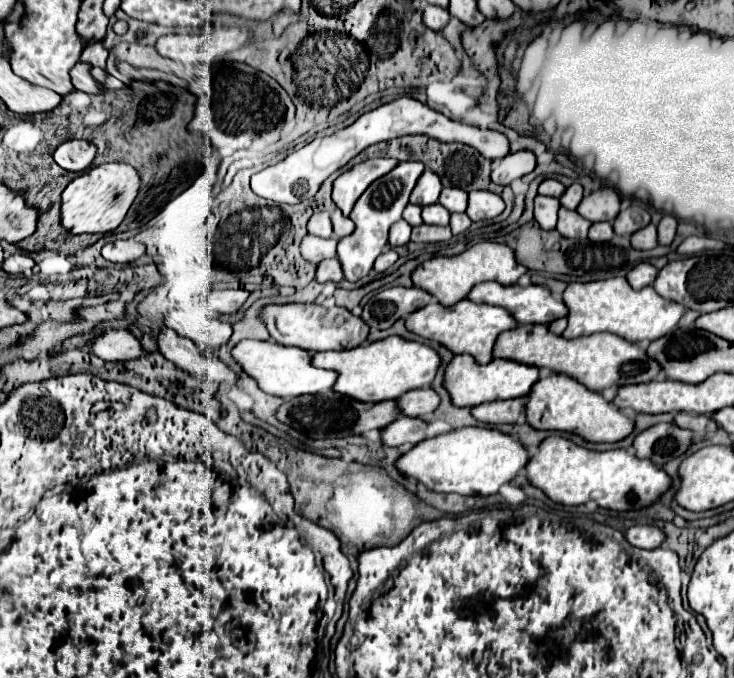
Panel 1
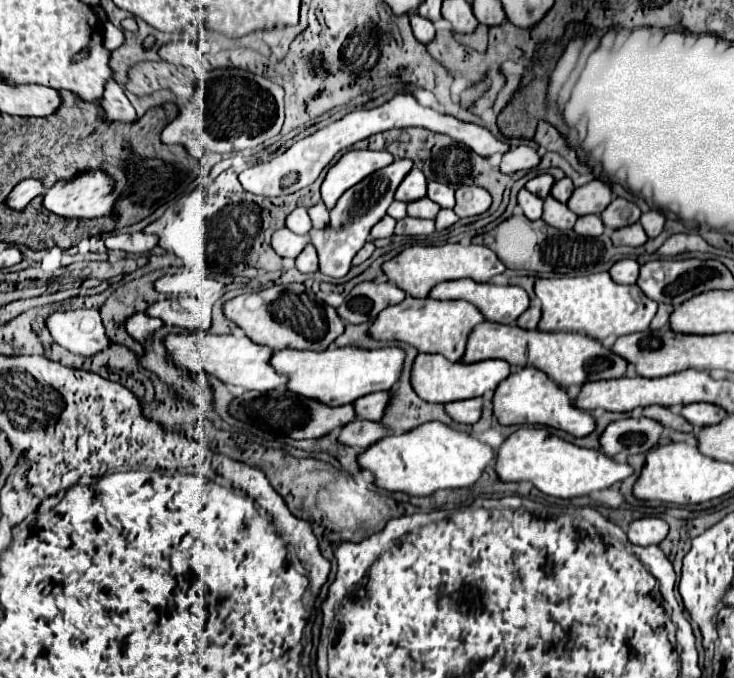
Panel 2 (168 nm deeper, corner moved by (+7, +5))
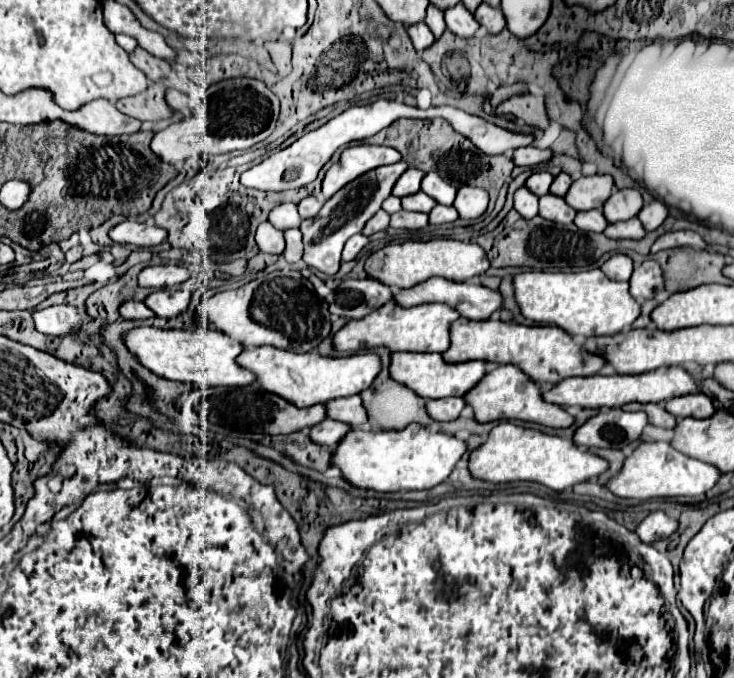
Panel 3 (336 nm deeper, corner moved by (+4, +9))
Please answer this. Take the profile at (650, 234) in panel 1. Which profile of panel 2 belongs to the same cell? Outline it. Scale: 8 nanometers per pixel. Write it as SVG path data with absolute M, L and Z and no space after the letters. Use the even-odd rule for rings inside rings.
M634 223L634 225L628 225L628 227L622 227L622 229L616 229L612 233L612 241L616 245L628 245L628 247L640 247L648 241L646 233L644 233L644 227L640 223Z

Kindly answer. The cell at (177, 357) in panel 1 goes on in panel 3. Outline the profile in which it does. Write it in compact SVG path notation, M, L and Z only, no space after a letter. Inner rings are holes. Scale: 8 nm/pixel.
M125 301L119 307L119 313L123 319L149 319L149 317L153 317L153 313L141 301Z

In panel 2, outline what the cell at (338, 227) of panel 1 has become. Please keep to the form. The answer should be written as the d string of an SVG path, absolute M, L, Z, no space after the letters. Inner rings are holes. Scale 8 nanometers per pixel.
M316 203L314 207L308 209L308 213L310 213L312 223L314 223L316 229L324 229L324 227L328 227L328 223L330 223L330 213L328 213L328 209L326 209L324 203Z

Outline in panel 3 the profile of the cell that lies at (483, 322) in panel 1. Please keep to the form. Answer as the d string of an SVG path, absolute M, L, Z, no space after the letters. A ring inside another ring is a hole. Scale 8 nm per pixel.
M385 303L383 307L371 311L363 319L353 319L343 325L333 335L333 349L337 353L355 353L359 349L377 349L387 347L393 351L431 351L443 353L449 347L449 325L459 317L459 313L447 305L429 303L429 305L415 305L415 307L399 307L397 303Z

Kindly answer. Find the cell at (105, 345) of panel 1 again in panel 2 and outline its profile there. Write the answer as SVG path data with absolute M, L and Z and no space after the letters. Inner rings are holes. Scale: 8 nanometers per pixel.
M94 309L54 313L46 323L56 343L74 353L90 357L112 345L110 337L106 335L102 317Z

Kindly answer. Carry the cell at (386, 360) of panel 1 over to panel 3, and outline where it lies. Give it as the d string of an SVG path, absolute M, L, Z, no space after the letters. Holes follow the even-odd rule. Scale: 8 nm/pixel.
M251 347L245 349L237 363L249 369L257 377L257 385L263 391L275 393L295 407L309 407L315 403L327 403L337 397L357 395L371 385L371 379L381 369L379 357L375 353L357 353L349 357L321 357L317 351L311 353L291 353L277 347Z

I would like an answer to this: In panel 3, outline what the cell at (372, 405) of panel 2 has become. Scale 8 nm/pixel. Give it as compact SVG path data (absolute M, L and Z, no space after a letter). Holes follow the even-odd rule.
M357 395L333 399L331 403L325 403L325 409L327 409L327 417L329 419L347 423L353 429L367 423L367 413L363 411L363 405L359 403Z

